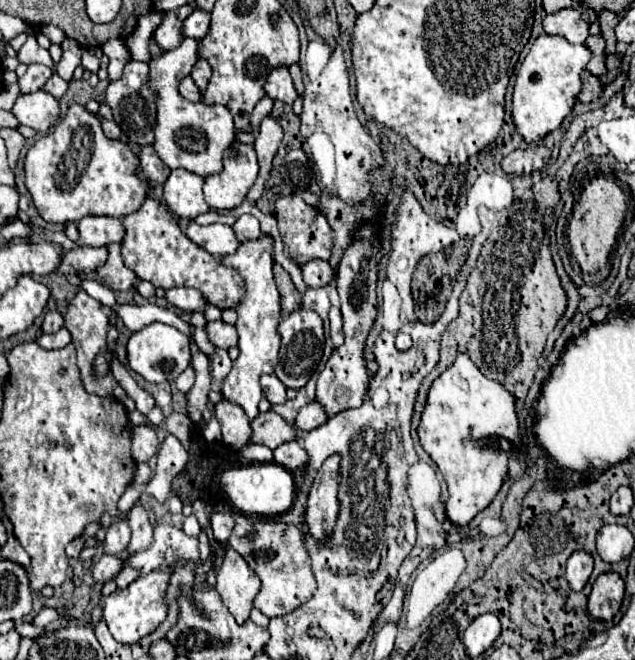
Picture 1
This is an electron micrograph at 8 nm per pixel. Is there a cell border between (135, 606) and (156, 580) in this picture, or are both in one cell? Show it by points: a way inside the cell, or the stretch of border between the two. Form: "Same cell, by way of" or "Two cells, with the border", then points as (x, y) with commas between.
Same cell, by way of (136, 586)

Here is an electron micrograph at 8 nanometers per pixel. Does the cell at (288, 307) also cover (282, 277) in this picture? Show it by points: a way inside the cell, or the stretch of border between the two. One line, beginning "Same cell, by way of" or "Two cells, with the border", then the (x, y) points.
Same cell, by way of (289, 292)

